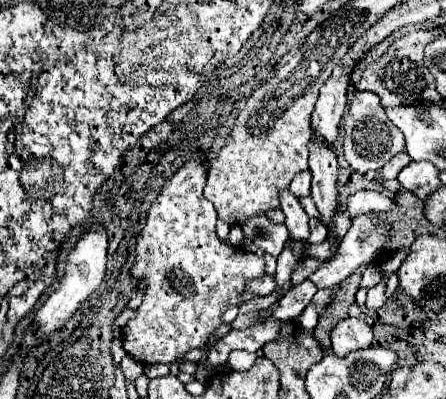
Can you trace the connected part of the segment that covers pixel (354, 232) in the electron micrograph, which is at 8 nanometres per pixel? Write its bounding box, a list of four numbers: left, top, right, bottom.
[308,213,388,289]

